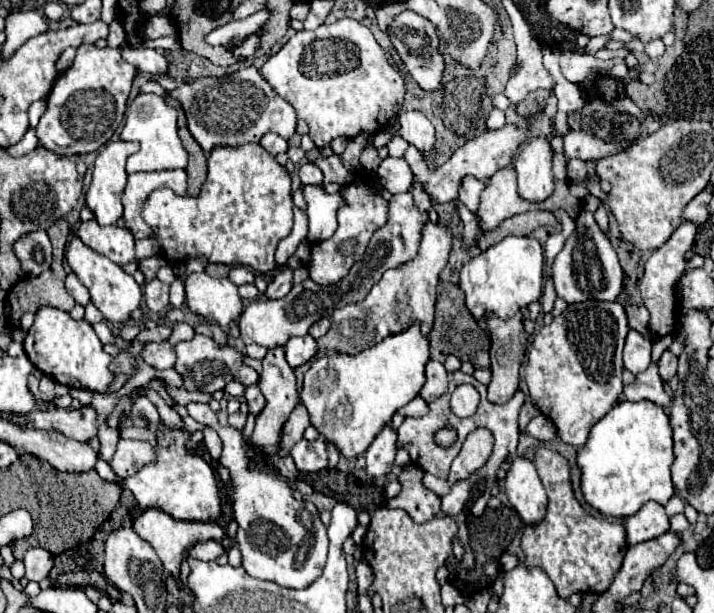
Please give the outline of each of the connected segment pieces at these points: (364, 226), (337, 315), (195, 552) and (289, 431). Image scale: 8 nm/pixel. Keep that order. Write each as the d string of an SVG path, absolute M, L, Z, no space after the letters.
M356 180L354 184L342 186L342 194L346 198L346 204L338 210L338 230L332 238L324 242L310 244L310 262L308 262L308 278L316 284L336 284L342 280L354 262L358 262L364 256L364 250L368 246L370 236L386 224L388 214L388 202L382 196L372 194L362 180Z
M428 222L422 230L422 242L418 256L396 268L386 270L380 282L368 292L362 302L348 304L332 314L332 328L326 336L318 338L318 346L328 352L342 352L342 354L360 354L362 350L376 346L382 338L390 334L398 334L398 330L406 330L414 322L420 324L424 336L430 334L434 322L434 304L436 304L436 286L440 280L440 272L448 262L452 246L452 236L448 228L440 224Z
M208 540L208 542L198 542L198 544L190 546L188 556L196 558L196 560L206 560L208 562L208 560L216 560L222 552L224 552L224 548L222 548L220 542Z
M296 406L290 414L290 418L286 420L286 424L282 426L282 438L280 438L280 456L288 456L288 452L292 450L292 446L302 438L304 430L310 426L308 420L308 412L304 406Z

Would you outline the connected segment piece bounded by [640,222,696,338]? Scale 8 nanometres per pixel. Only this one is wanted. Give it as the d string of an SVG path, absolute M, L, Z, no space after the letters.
M680 224L674 234L668 238L664 246L654 250L654 254L648 258L644 266L644 276L640 282L640 292L642 292L642 302L650 312L650 330L656 338L664 338L672 334L678 324L676 324L676 314L678 314L678 300L676 300L676 284L686 270L686 260L684 254L692 248L696 236L696 224Z

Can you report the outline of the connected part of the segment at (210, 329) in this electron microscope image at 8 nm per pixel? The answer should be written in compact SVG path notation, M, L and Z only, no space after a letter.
M198 324L194 328L198 334L206 334L206 336L212 336L214 340L218 340L218 344L226 344L226 334L220 330L220 326L216 324Z

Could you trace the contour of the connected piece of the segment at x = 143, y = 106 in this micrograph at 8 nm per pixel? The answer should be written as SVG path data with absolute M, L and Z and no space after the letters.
M138 94L126 114L126 122L122 128L120 138L124 142L138 142L140 152L128 158L126 172L158 172L158 170L176 170L186 168L188 152L184 150L180 138L178 138L178 126L176 126L176 110L164 102L162 96L156 94Z

